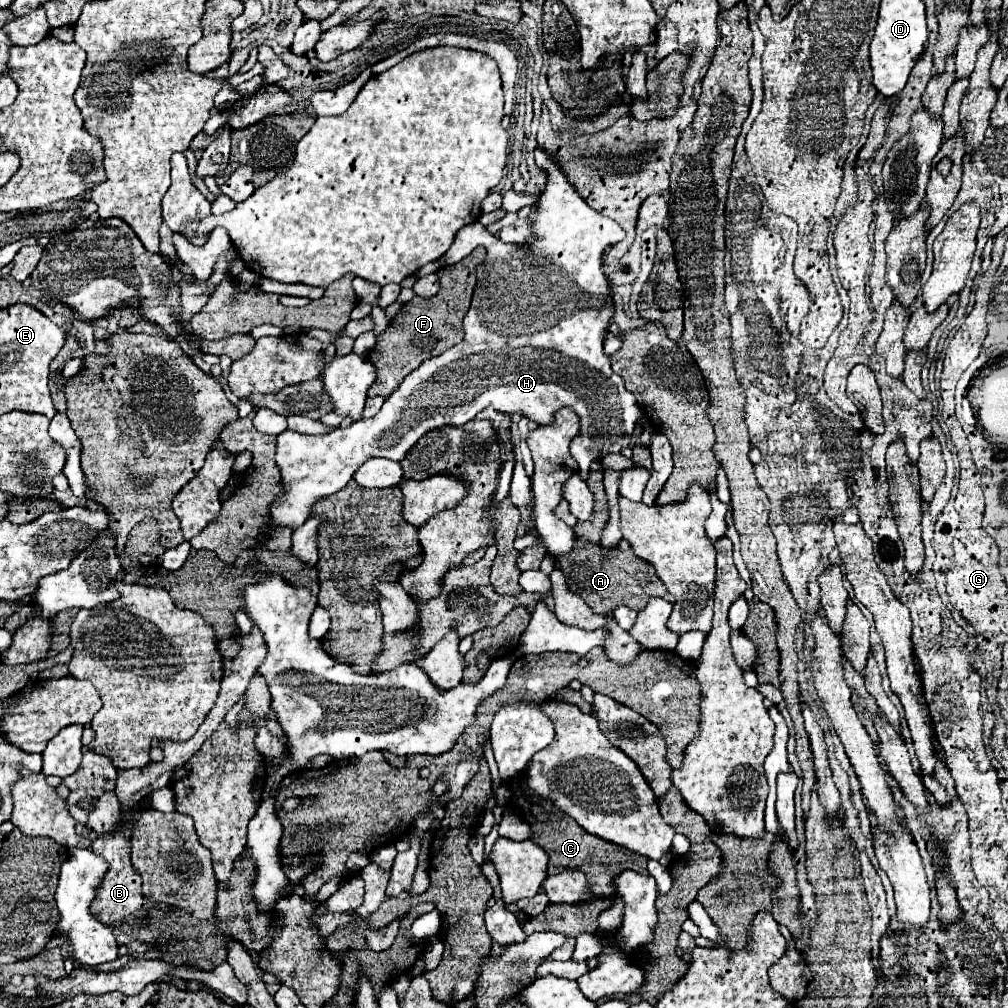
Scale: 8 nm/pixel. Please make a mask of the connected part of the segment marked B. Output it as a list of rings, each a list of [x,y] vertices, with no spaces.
[[[122,829],[120,833],[112,833],[112,835],[104,835],[104,837],[98,837],[94,843],[92,843],[92,851],[106,859],[108,863],[108,871],[106,871],[106,877],[98,883],[98,893],[90,905],[90,913],[102,921],[104,925],[108,927],[114,927],[118,925],[122,919],[126,919],[128,915],[132,915],[134,911],[138,911],[142,907],[142,891],[140,891],[140,885],[142,885],[142,879],[138,873],[134,873],[134,867],[130,863],[130,833],[126,829]]]

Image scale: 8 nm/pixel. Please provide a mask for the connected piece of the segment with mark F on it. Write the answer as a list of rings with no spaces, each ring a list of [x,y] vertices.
[[[476,247],[468,257],[464,257],[460,263],[454,263],[450,267],[438,269],[440,289],[432,297],[414,297],[412,301],[404,303],[400,313],[394,317],[394,321],[386,327],[384,333],[376,337],[374,349],[368,353],[370,363],[374,363],[378,371],[378,381],[368,389],[368,397],[376,395],[392,395],[402,379],[420,367],[430,357],[440,355],[442,351],[454,347],[458,341],[462,341],[462,319],[466,311],[470,309],[470,299],[476,287],[476,267],[484,261],[486,251],[482,247]]]

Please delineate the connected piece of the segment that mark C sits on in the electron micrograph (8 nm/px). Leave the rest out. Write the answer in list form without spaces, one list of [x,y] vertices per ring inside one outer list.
[[[520,773],[518,777],[510,779],[508,783],[508,789],[512,791],[512,797],[510,797],[510,805],[516,809],[516,813],[526,821],[530,823],[534,835],[532,839],[542,845],[542,849],[548,853],[550,861],[548,861],[548,875],[556,875],[564,869],[580,869],[582,873],[586,873],[588,877],[588,885],[590,885],[590,891],[596,895],[596,897],[610,897],[614,891],[616,891],[616,885],[614,885],[614,877],[622,871],[636,871],[636,873],[642,873],[642,875],[648,875],[648,857],[642,857],[642,855],[636,855],[636,853],[630,853],[630,849],[622,849],[610,841],[602,841],[600,837],[594,837],[592,833],[586,833],[572,817],[568,817],[564,811],[556,809],[550,801],[538,797],[536,793],[530,791],[530,787],[526,785],[526,777],[524,773]]]

